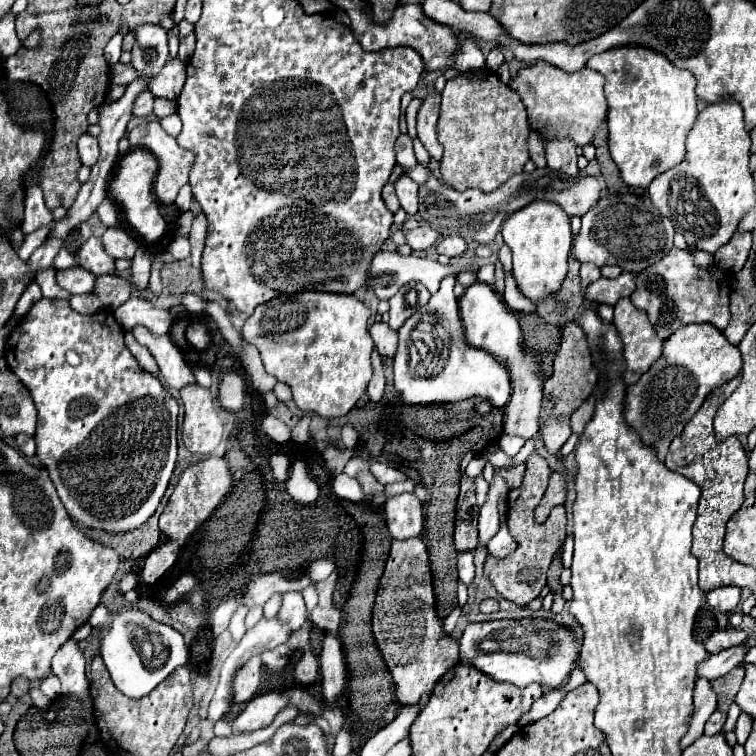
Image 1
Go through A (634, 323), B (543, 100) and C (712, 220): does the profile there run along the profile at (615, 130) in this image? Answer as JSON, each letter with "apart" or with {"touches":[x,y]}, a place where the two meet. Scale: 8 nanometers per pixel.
{"A":"apart","B":{"touches":[603,88]},"C":{"touches":[685,154]}}

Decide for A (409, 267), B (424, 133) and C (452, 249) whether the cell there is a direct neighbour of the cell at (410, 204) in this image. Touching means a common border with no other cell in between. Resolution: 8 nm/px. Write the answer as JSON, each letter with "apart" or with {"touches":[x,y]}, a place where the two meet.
{"A":"apart","B":"apart","C":"apart"}

